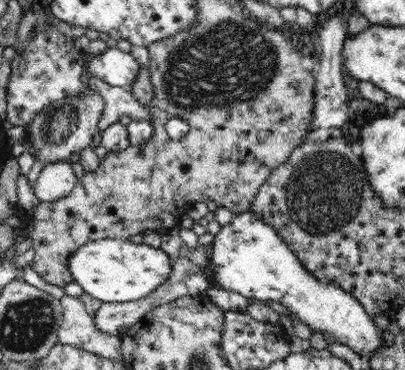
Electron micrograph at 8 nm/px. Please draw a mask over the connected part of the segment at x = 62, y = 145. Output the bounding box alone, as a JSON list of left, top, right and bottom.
[26,85,105,190]

